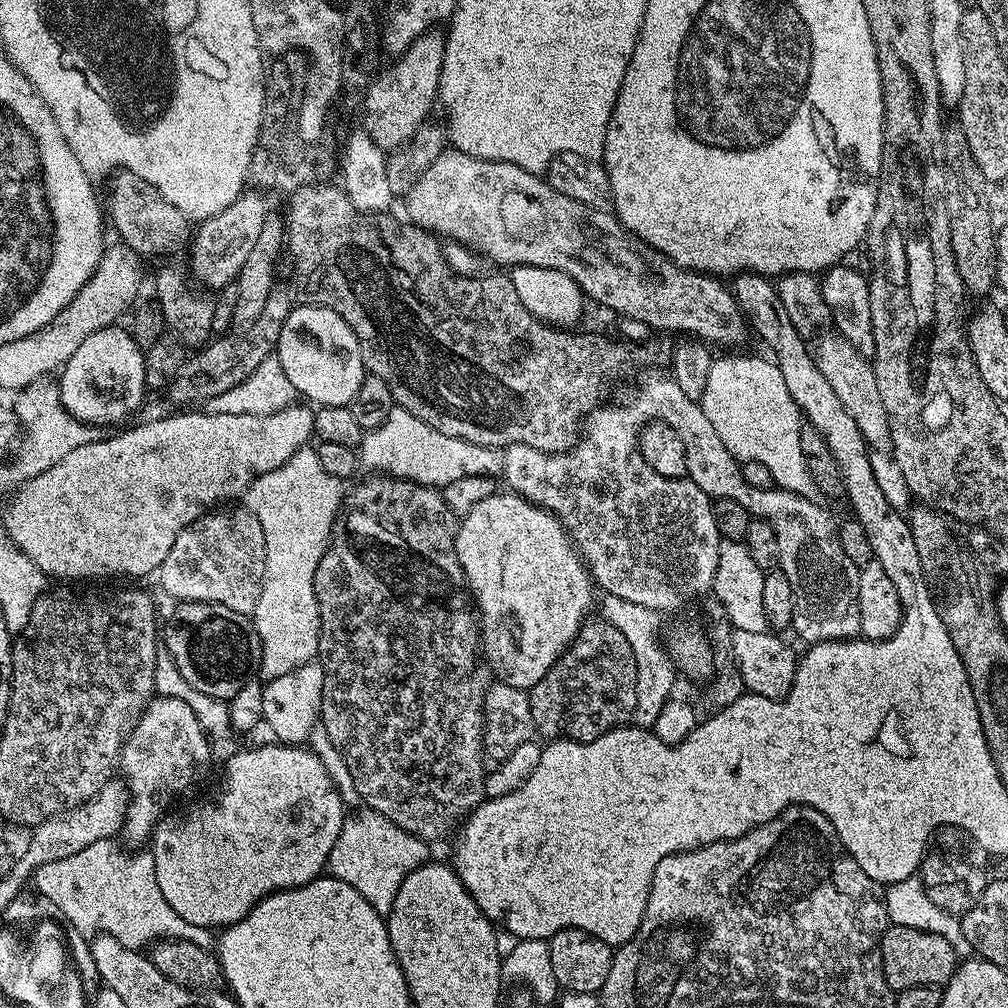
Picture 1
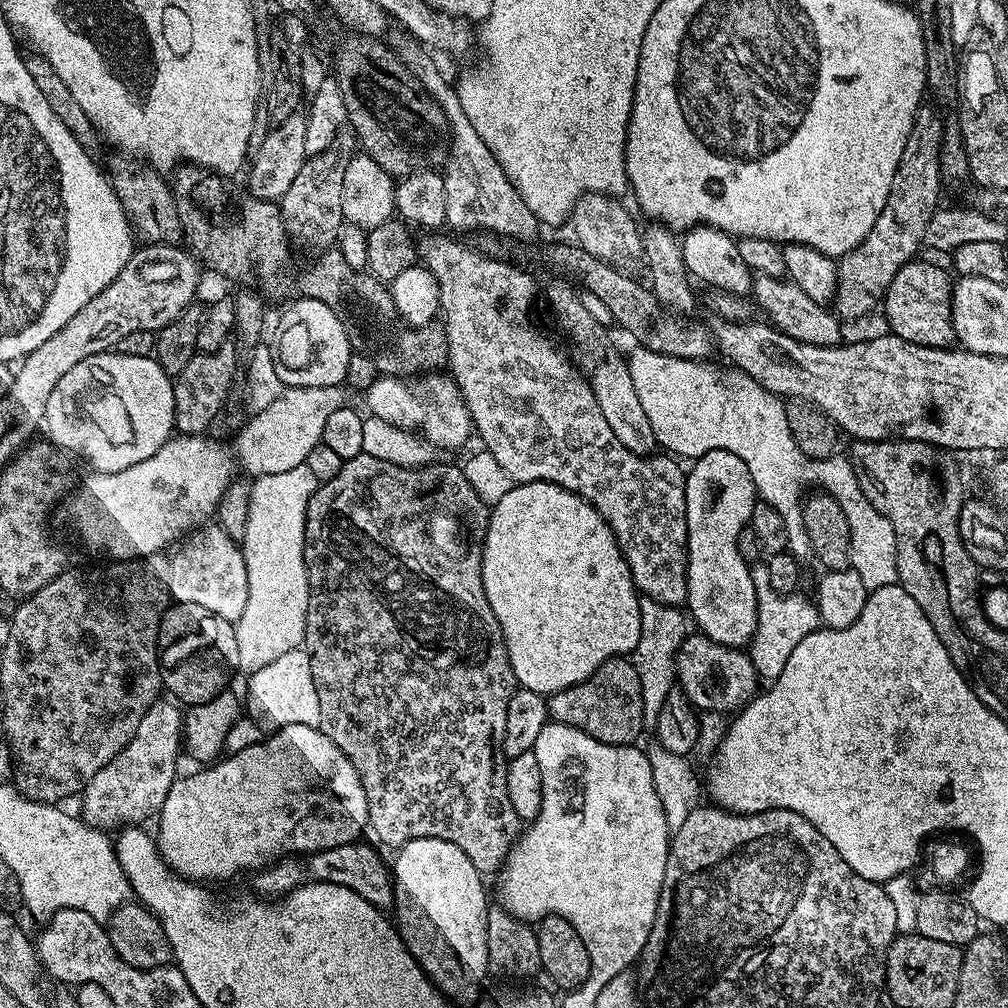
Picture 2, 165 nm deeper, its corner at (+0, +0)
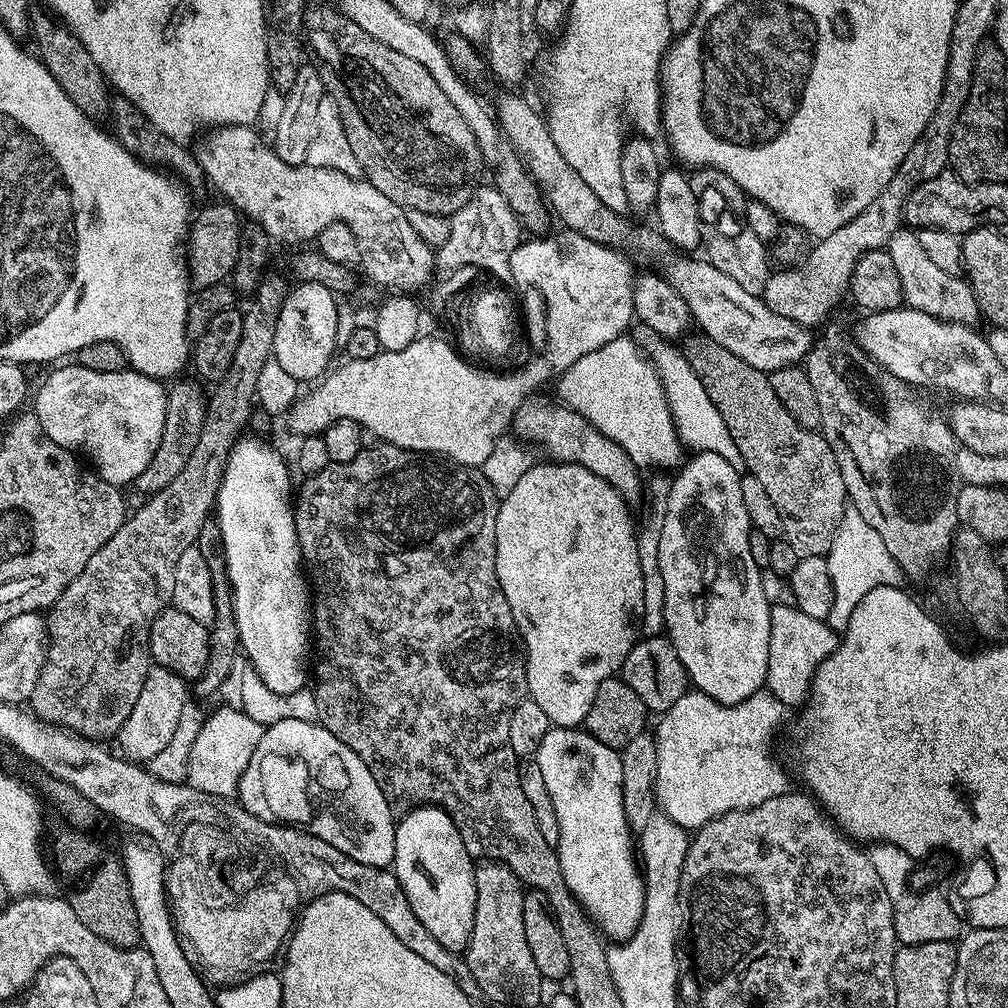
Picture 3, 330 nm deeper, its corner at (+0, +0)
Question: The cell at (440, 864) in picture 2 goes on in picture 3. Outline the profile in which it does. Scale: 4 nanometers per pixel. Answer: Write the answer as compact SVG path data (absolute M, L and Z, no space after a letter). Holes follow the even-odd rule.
M421 806L403 813L396 825L396 858L394 871L402 890L409 899L410 909L418 916L418 922L430 930L434 938L454 953L463 953L474 930L474 906L476 905L476 869L474 857L462 842L462 834L456 829L452 817L442 808Z

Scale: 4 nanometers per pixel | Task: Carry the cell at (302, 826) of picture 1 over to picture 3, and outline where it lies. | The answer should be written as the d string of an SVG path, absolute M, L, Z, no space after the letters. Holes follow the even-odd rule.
M286 718L267 725L258 750L254 750L254 758L250 758L250 766L246 766L240 779L238 801L252 816L309 832L365 866L387 869L395 861L397 821L378 782L374 782L374 774L366 770L366 762L350 746L334 738L319 722Z

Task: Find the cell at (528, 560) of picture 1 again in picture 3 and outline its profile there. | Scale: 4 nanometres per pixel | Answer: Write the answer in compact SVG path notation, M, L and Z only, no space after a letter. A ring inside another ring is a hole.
M555 462L533 463L522 478L514 485L514 490L500 500L498 522L496 523L496 573L502 586L502 594L510 602L510 610L514 614L514 622L524 641L526 657L526 678L528 679L528 696L546 714L549 725L557 728L580 728L586 714L590 710L590 702L594 702L594 694L598 694L598 686L602 682L613 679L623 669L630 650L638 639L638 621L644 610L644 579L638 554L637 525L632 524L632 512L628 501L624 500L609 482L591 473L584 466Z

